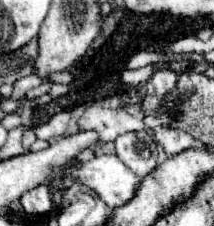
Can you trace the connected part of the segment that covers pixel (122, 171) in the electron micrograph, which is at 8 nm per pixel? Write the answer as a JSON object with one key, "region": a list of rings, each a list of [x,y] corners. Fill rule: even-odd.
{"region":[[[116,154],[96,156],[84,166],[70,166],[62,182],[62,190],[76,180],[88,184],[108,206],[118,208],[128,204],[140,188],[140,176],[136,176]]]}

